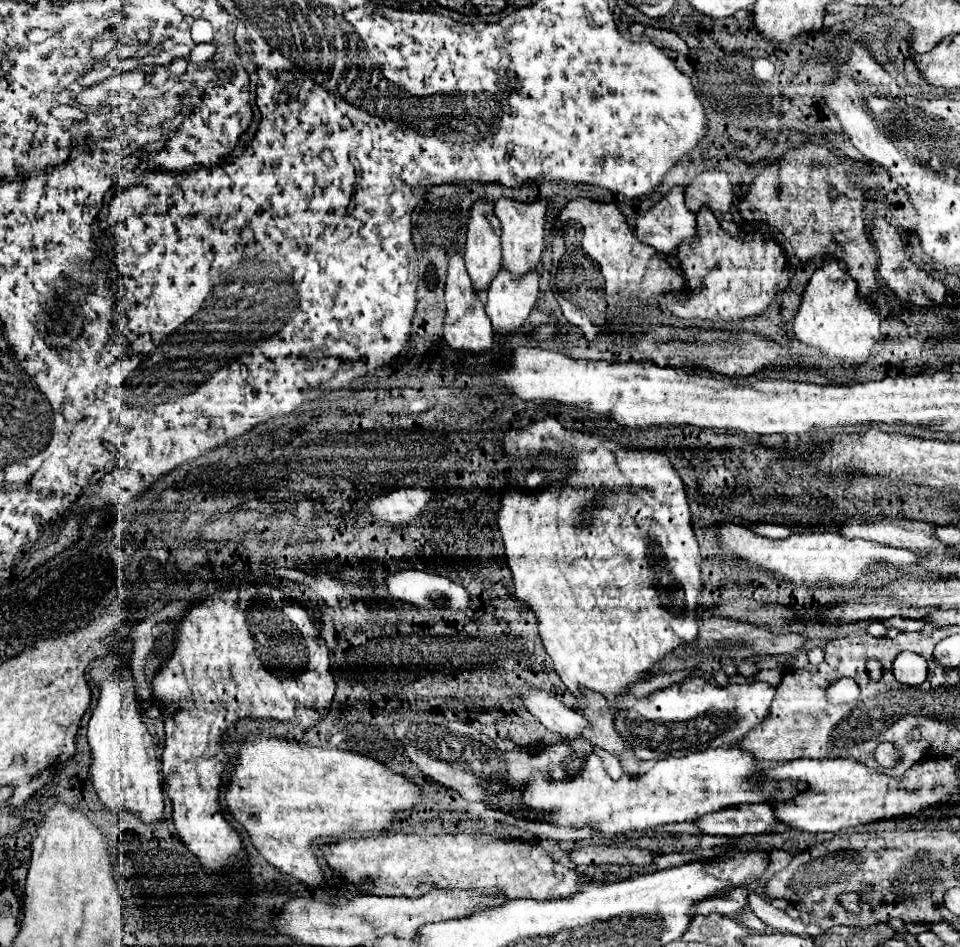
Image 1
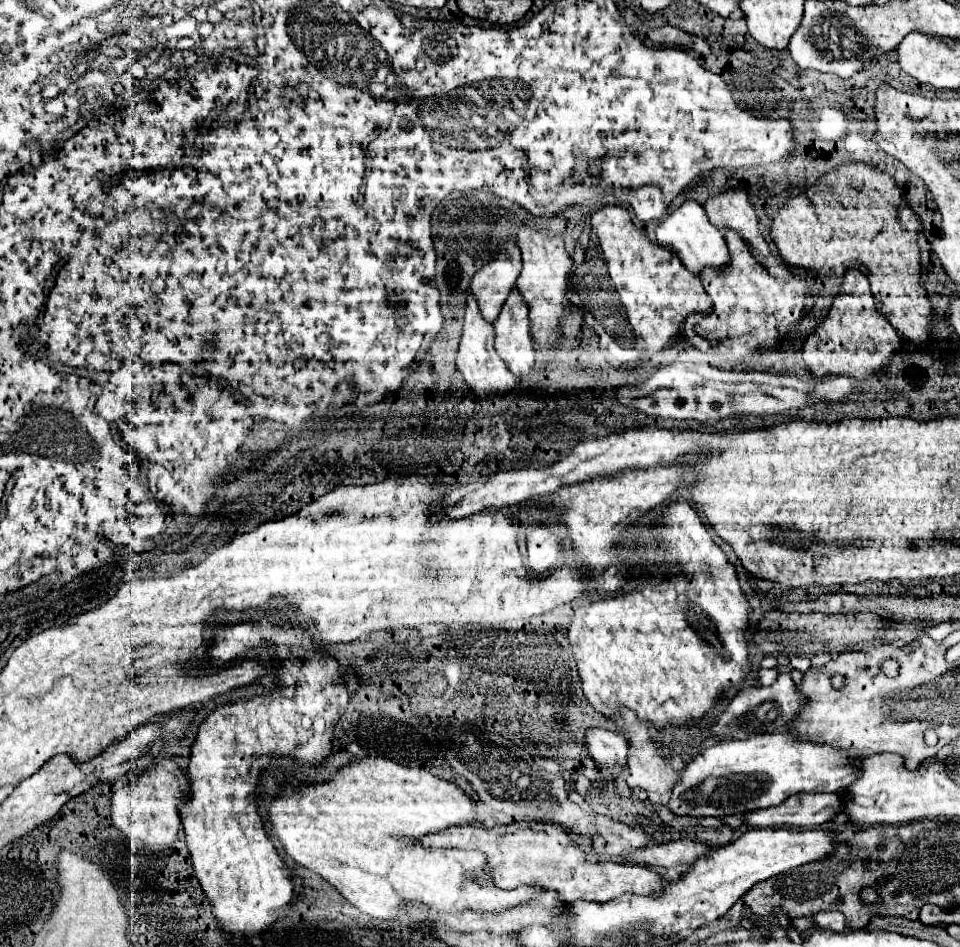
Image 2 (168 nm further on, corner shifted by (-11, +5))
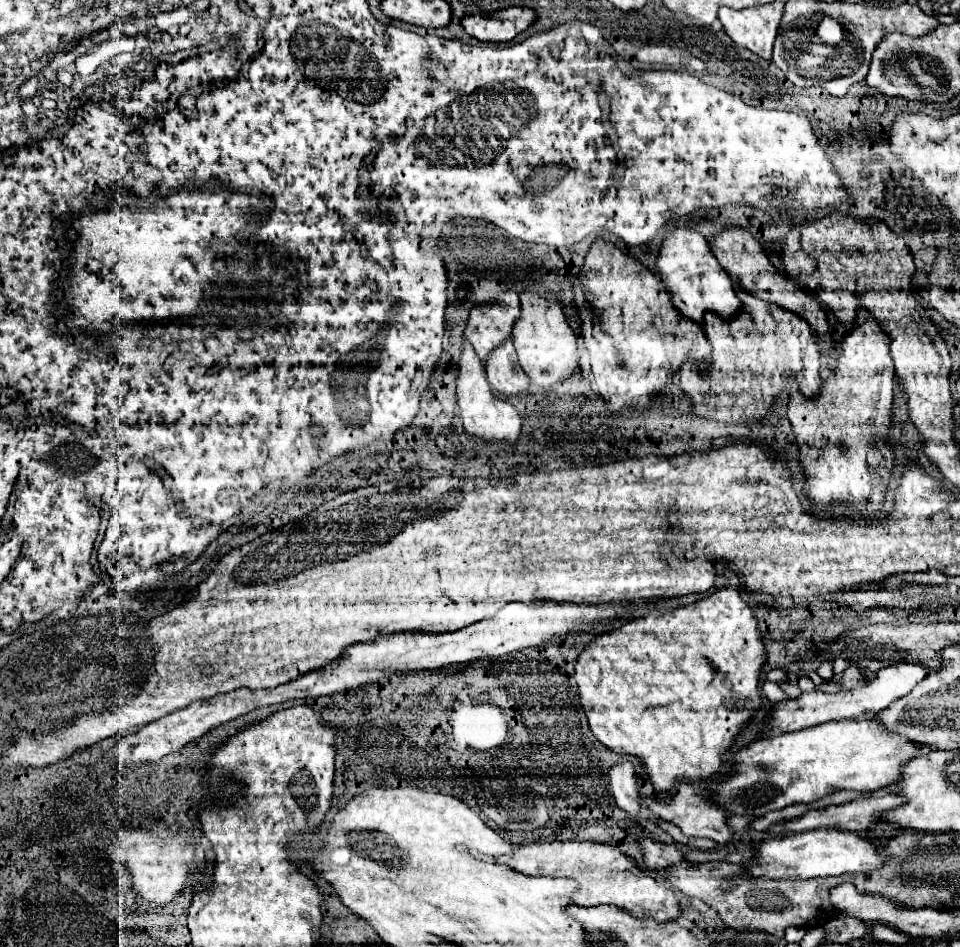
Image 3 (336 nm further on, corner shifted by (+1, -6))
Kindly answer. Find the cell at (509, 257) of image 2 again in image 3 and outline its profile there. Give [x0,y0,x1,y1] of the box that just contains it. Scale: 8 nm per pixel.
[464,300,516,362]

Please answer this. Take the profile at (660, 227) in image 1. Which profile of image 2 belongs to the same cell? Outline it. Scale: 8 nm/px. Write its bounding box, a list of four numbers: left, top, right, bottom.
[656,199,730,275]

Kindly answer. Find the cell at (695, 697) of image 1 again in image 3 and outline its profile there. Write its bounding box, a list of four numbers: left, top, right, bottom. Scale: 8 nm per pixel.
[760,664,926,736]

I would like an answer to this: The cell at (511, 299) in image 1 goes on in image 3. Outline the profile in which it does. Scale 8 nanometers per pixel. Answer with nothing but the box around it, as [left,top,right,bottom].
[486,336,530,394]

